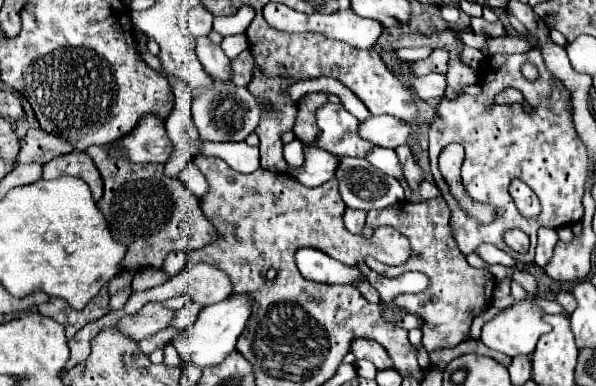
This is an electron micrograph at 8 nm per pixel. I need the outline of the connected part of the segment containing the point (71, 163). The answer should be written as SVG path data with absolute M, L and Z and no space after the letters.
M67 153L61 157L51 159L49 163L43 165L43 179L57 179L61 175L73 175L83 179L93 193L93 199L99 201L103 195L103 181L101 175L93 163L91 157L87 157L85 153Z

